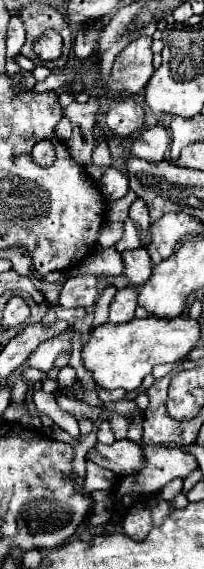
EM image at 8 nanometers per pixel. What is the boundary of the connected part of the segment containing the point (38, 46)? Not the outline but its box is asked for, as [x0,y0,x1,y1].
[35,31,63,61]

